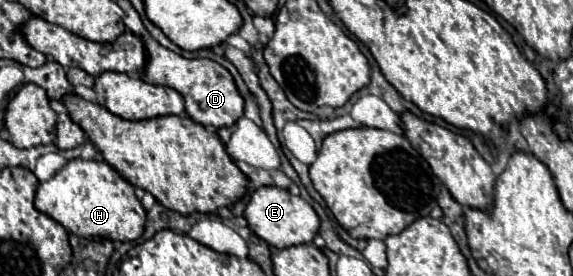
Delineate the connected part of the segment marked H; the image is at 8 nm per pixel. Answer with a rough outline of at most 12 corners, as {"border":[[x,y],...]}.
{"border":[[68,161],[34,205],[78,237],[136,241],[146,211],[104,161]]}

